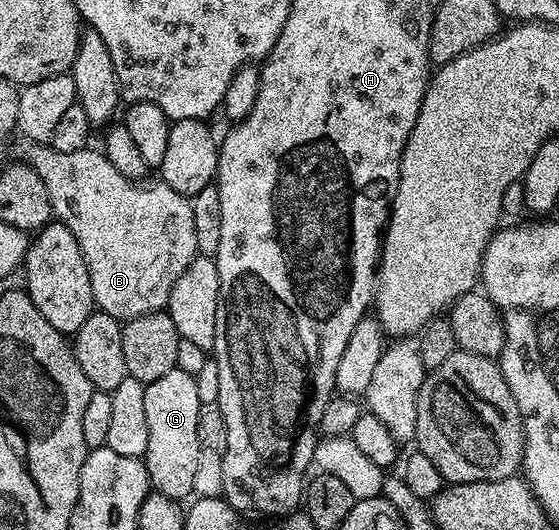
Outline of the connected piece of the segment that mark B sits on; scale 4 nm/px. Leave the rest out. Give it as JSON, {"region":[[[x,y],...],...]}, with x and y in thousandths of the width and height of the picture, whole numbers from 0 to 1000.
{"region":[[[59,270],[50,279],[48,308],[84,353],[95,409],[134,443],[134,458],[141,458],[141,474],[148,474],[156,519],[163,519],[168,577],[218,609],[249,594],[290,589],[301,577],[320,519],[356,483],[343,377],[320,368],[320,360],[306,360],[306,353],[292,345],[259,349],[267,345],[247,345],[240,336],[213,330],[179,279],[125,289],[98,285],[86,270]]]}

